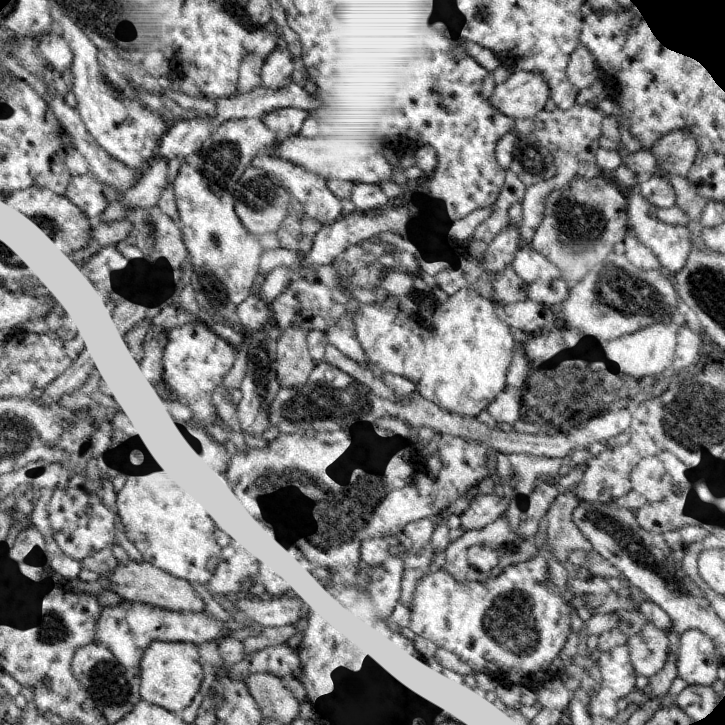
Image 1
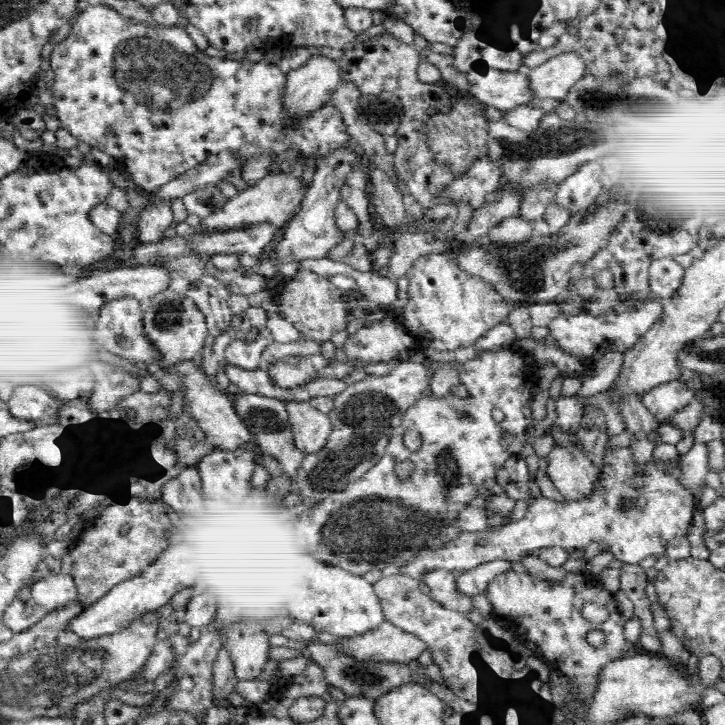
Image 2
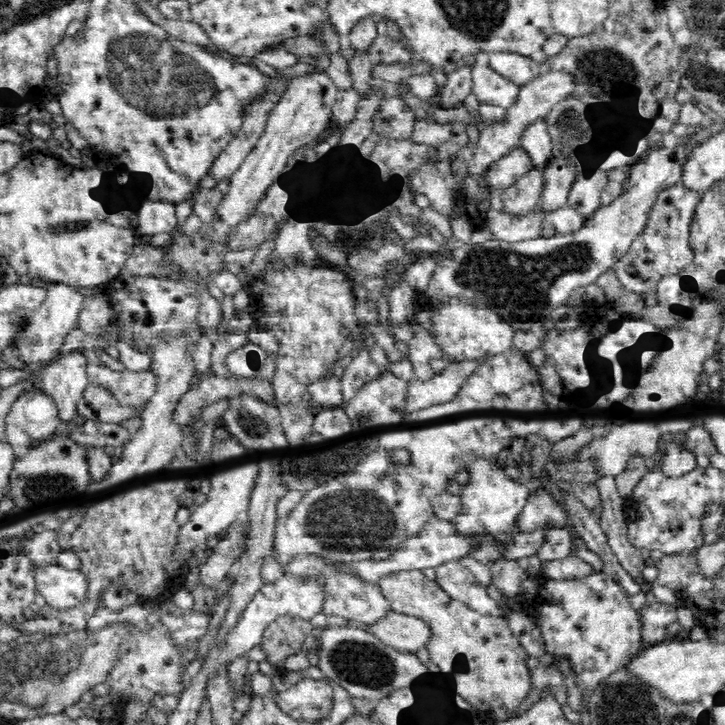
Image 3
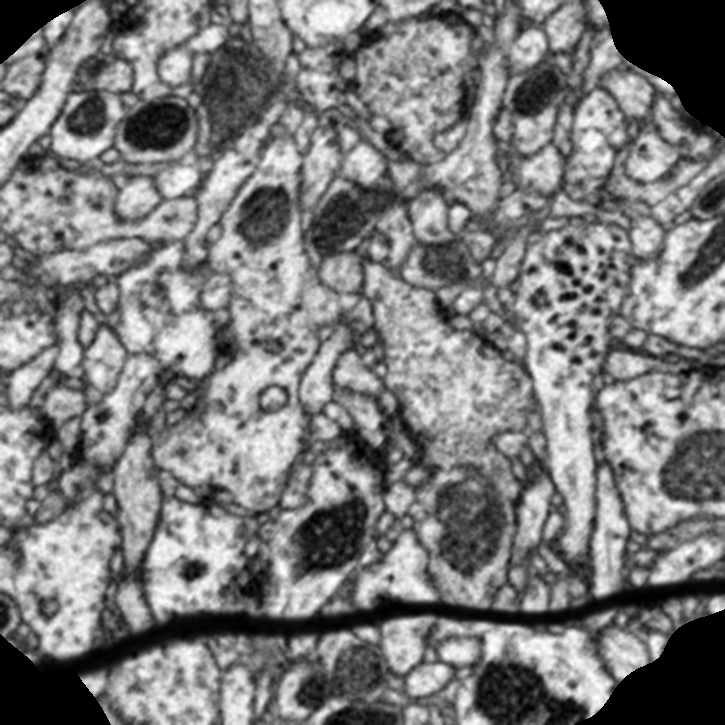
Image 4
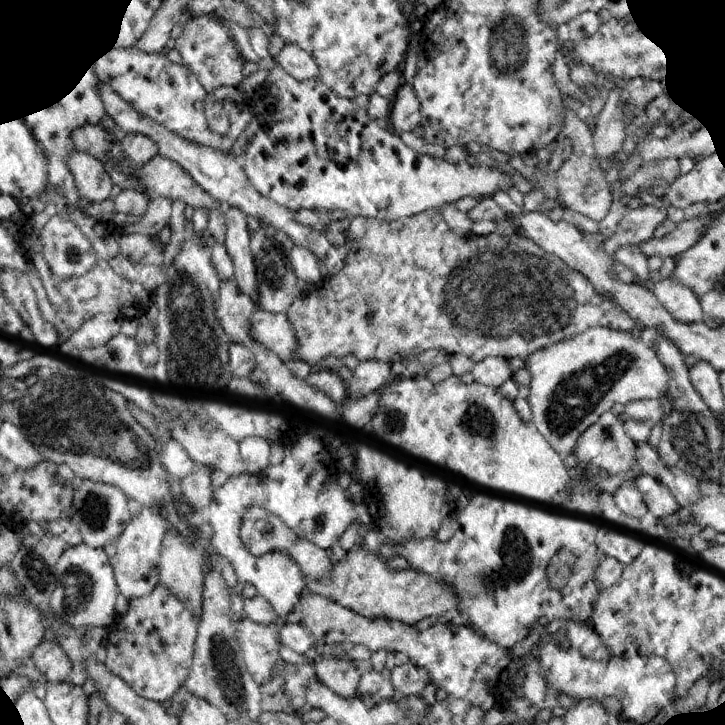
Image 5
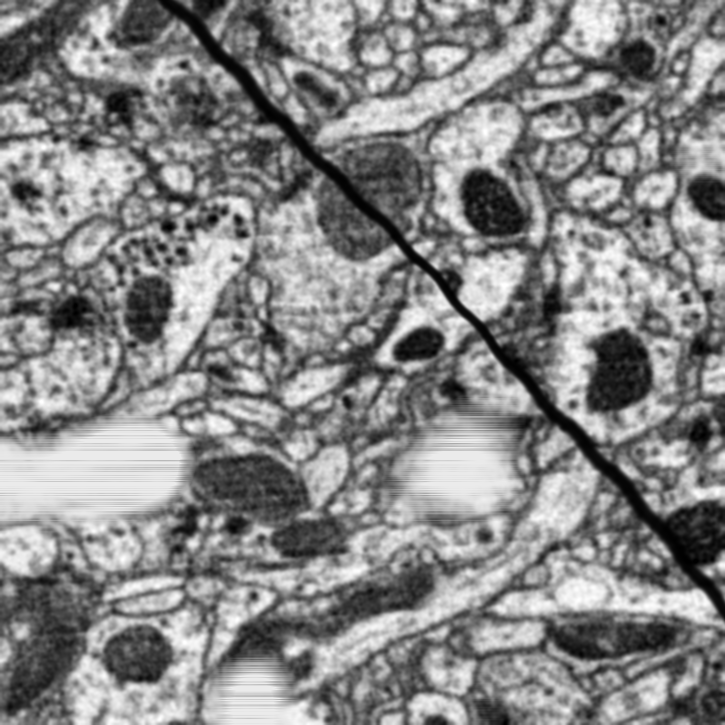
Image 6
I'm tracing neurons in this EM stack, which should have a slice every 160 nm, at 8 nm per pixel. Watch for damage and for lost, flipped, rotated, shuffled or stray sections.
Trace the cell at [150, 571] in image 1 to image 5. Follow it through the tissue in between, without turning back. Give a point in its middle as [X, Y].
[180, 572]

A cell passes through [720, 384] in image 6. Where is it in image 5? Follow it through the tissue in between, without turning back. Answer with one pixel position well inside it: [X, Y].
[644, 687]

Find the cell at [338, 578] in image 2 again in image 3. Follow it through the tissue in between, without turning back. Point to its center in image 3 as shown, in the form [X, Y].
[348, 597]

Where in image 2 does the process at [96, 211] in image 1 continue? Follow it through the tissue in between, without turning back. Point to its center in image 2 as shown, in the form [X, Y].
[27, 402]

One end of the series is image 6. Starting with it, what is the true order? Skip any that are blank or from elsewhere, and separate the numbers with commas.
6, 5, 4, 3, 2, 1

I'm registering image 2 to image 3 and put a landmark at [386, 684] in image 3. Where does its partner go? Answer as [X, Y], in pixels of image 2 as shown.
[387, 694]

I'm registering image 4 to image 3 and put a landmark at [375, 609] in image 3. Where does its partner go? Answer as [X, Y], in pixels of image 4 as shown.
[186, 178]

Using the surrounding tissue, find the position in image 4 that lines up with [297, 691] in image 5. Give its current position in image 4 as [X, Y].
[22, 364]

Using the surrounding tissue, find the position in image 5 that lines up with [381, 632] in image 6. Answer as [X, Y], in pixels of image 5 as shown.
[138, 492]

